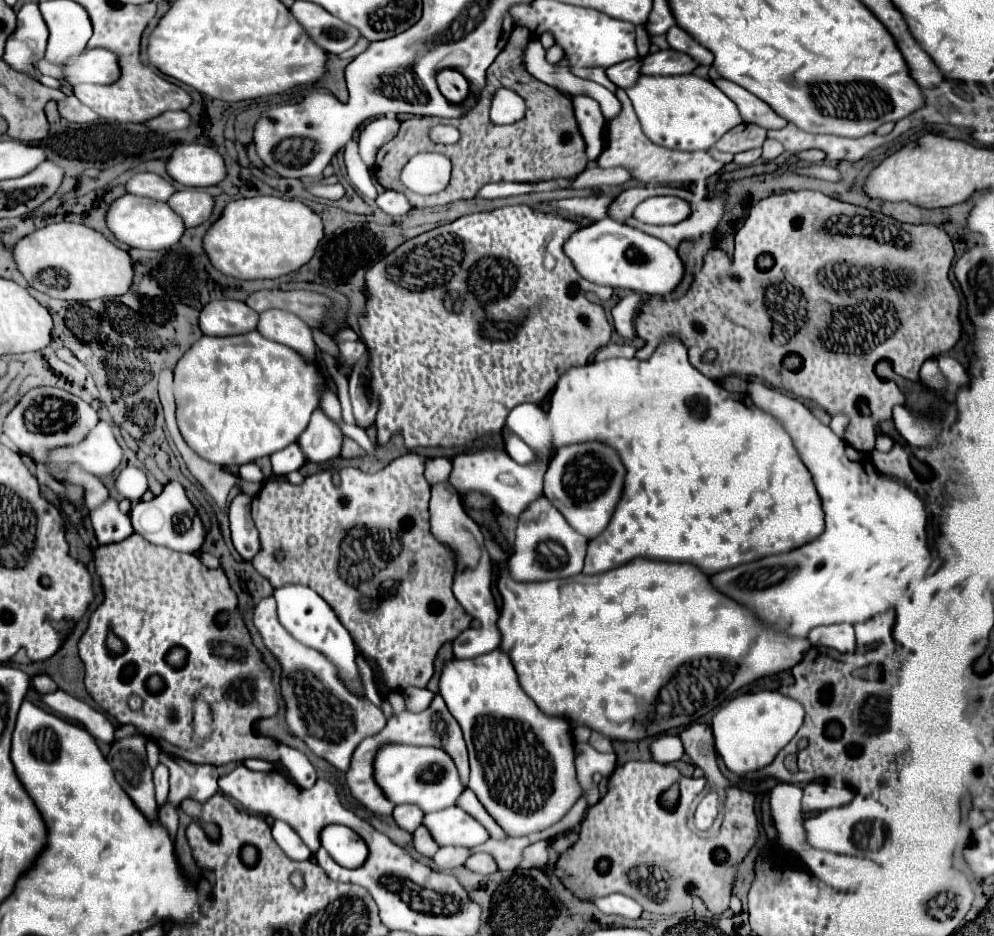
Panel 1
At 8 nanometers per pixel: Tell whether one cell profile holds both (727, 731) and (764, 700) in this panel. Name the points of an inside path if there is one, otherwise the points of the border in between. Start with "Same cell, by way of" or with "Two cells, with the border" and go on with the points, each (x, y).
Same cell, by way of (743, 714)

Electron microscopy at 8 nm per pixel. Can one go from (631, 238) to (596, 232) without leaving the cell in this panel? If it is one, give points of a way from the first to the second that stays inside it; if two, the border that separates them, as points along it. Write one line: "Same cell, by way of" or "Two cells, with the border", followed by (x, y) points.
Same cell, by way of (629, 234), (610, 229)

